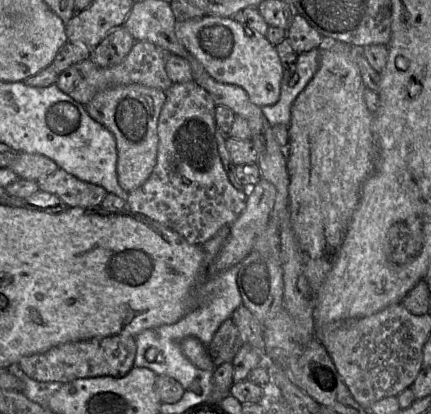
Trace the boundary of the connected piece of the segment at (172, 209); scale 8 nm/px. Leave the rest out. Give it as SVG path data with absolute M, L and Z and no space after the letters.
M194 80L173 83L165 91L166 101L157 123L158 150L156 164L139 188L128 192L126 208L177 232L192 245L203 245L222 228L229 226L246 207L248 190L238 190L230 182L221 162L216 140L215 103L209 93Z

